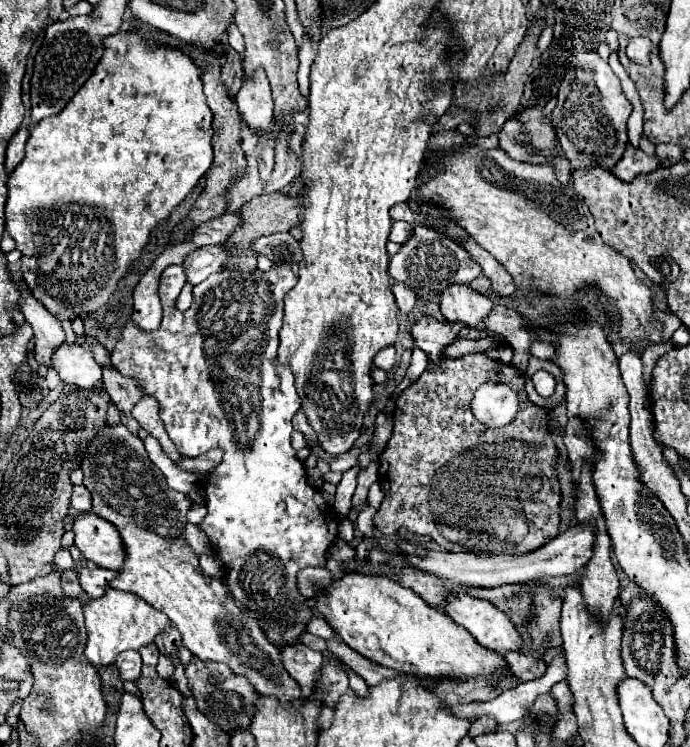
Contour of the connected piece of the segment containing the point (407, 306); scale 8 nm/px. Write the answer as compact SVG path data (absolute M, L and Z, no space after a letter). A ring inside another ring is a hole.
M392 284L392 292L394 292L394 298L396 298L396 304L400 308L402 314L412 314L414 306L416 306L416 296L414 292L410 292L406 286L402 284Z

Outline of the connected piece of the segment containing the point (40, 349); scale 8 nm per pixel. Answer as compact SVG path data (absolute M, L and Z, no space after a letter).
M24 292L20 312L24 314L24 318L28 320L28 324L34 330L34 344L36 344L34 358L36 358L36 362L46 368L52 368L54 352L66 342L66 334L64 334L62 326L28 292Z

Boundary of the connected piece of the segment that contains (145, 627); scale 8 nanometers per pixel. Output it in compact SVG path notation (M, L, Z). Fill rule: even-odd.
M106 588L106 596L90 600L90 604L84 604L84 618L86 618L86 660L94 668L110 666L116 662L116 656L126 650L140 650L142 646L154 644L156 636L160 636L172 622L158 610L154 610L150 604L146 604L142 598L120 592L114 588Z

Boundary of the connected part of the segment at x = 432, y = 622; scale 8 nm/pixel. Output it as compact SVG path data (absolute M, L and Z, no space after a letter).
M352 572L342 576L340 580L334 580L326 588L326 598L324 596L316 598L316 610L326 616L328 624L342 636L342 640L352 650L396 672L416 676L422 680L442 680L448 676L450 680L464 682L468 678L482 678L490 686L496 686L498 682L508 680L512 676L502 654L482 648L480 644L476 644L470 632L466 632L466 628L454 624L454 620L450 620L450 616L446 616L442 610L428 606L414 590L400 586L382 574Z

